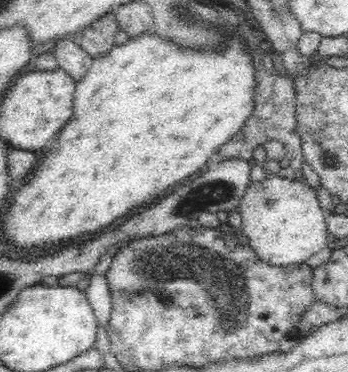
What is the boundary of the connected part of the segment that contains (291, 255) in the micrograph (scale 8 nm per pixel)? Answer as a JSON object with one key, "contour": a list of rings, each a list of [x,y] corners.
{"contour":[[[273,174],[263,181],[252,181],[241,199],[238,211],[242,217],[242,235],[247,237],[249,247],[261,261],[273,267],[303,263],[311,255],[328,247],[325,213],[319,206],[315,189],[305,182]]]}

